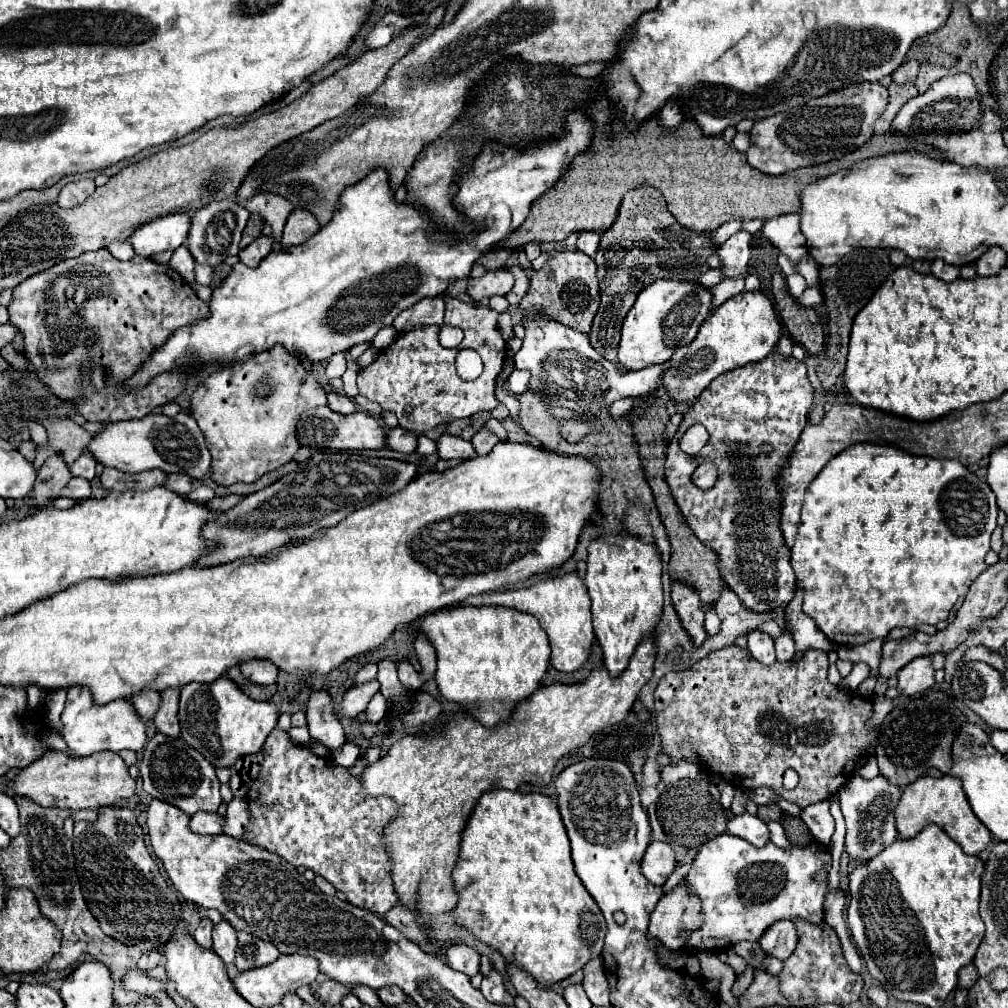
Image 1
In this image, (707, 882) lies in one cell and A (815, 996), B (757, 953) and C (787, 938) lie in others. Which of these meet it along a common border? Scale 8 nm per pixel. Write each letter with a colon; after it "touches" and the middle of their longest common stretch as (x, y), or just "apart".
A: touches (807, 921)
B: touches (744, 940)
C: touches (772, 924)

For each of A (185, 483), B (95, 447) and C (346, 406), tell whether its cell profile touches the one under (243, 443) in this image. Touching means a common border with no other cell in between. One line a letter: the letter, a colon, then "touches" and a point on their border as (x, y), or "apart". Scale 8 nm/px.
A: apart
B: touches (203, 438)
C: touches (326, 397)

